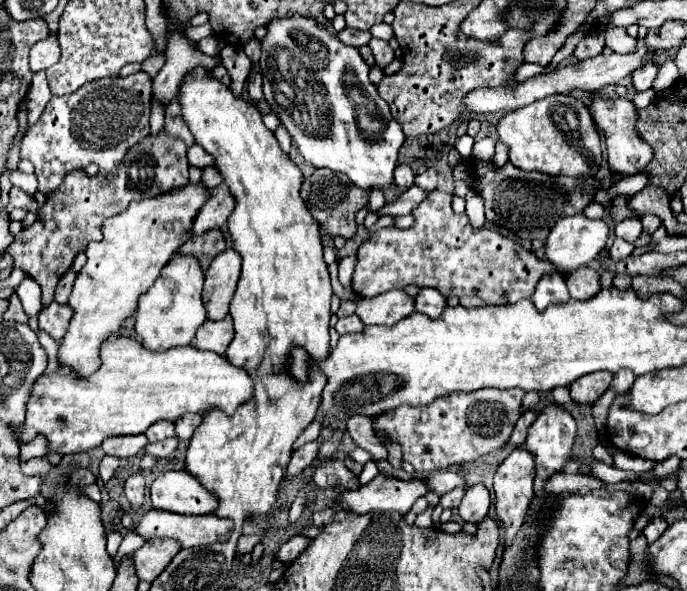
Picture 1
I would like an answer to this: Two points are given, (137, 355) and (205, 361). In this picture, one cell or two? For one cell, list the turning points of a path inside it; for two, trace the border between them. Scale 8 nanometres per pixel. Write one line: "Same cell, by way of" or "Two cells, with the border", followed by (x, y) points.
Same cell, by way of (165, 378)

